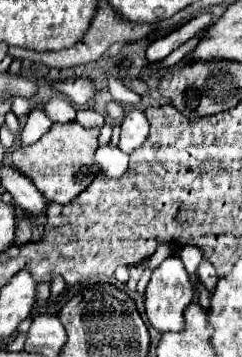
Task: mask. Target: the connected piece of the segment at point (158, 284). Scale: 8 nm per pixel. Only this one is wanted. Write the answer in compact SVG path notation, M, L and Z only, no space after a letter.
M170 255L164 263L160 263L150 277L150 283L144 291L144 305L146 315L152 327L156 327L160 333L164 331L182 331L184 329L184 309L194 299L194 285L190 281L190 275L186 275L186 269L182 267L182 261L176 259L176 255Z

